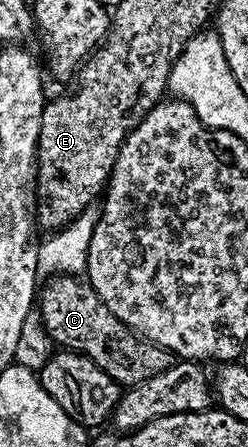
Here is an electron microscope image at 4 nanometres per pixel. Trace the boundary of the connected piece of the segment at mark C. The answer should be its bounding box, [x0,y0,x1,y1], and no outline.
[37,275,173,388]

